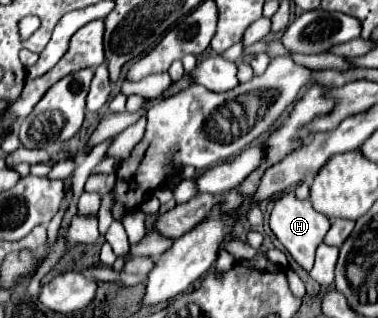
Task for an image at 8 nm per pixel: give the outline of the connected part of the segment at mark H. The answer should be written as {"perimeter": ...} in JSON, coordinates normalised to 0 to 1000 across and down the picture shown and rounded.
{"perimeter":[[[762,601],[741,626],[730,626],[730,638],[725,638],[725,657],[720,657],[720,676],[714,676],[714,714],[720,714],[725,739],[735,745],[735,758],[778,808],[778,821],[794,840],[804,840],[810,852],[820,852],[825,833],[831,833],[831,796],[836,796],[841,770],[857,758],[857,739],[873,720],[873,689],[857,682],[852,670],[831,664],[831,651],[815,626],[794,632],[794,626],[783,626],[783,613],[772,601]]]}

